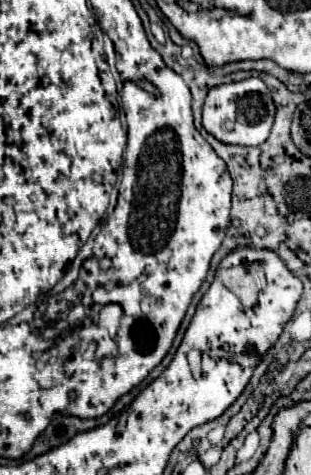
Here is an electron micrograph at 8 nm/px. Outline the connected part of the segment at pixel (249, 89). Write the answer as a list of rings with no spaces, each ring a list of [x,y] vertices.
[[[249,77],[239,83],[227,83],[211,89],[203,105],[203,127],[227,145],[261,145],[273,127],[275,105],[263,79]]]

